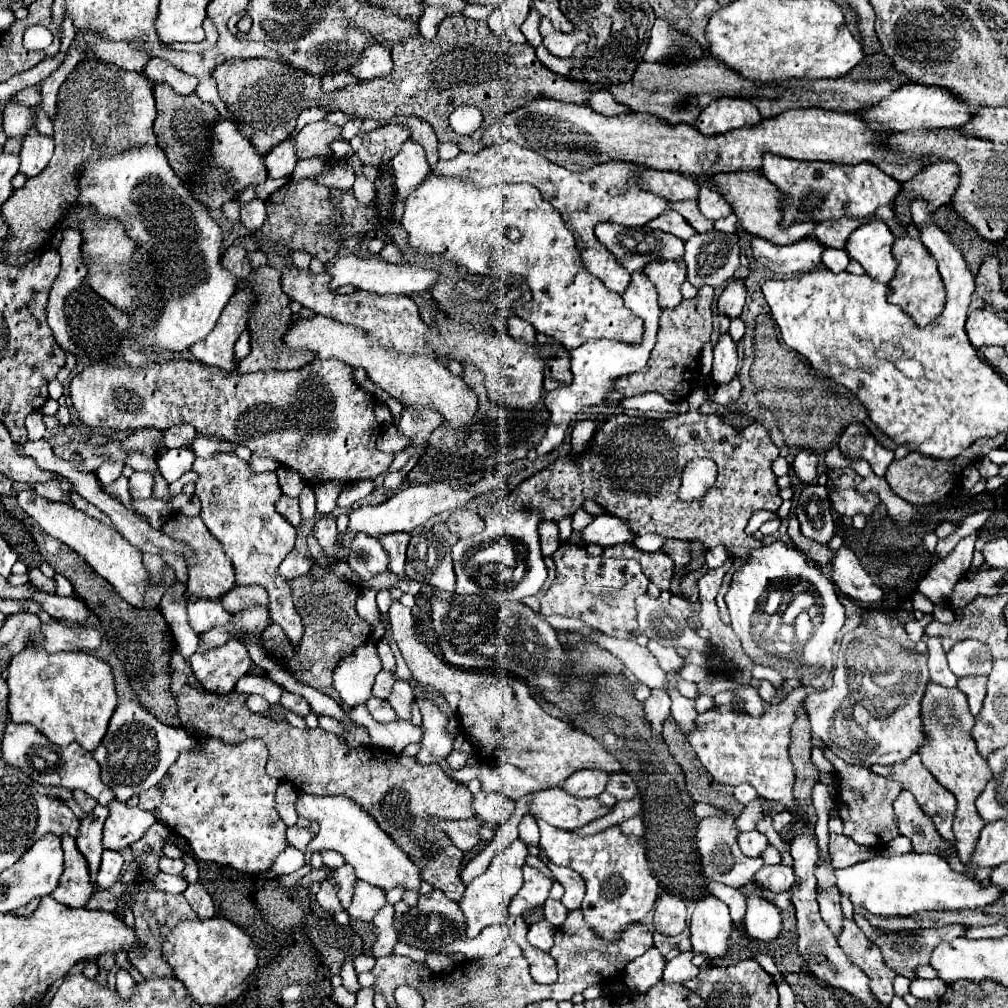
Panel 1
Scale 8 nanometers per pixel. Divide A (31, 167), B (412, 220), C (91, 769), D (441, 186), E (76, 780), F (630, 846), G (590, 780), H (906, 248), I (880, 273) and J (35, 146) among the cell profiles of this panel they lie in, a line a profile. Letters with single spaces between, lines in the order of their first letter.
A J
B D
C E
F
G
H
I

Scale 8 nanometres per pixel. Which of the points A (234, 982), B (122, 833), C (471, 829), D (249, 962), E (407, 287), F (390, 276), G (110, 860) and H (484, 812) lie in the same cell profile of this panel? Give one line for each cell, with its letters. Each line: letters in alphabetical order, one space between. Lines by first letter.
A D
B
C
E F
G
H

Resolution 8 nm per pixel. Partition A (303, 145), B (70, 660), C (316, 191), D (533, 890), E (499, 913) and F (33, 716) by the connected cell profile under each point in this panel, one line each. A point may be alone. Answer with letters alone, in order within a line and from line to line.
A
B F
C
D
E

